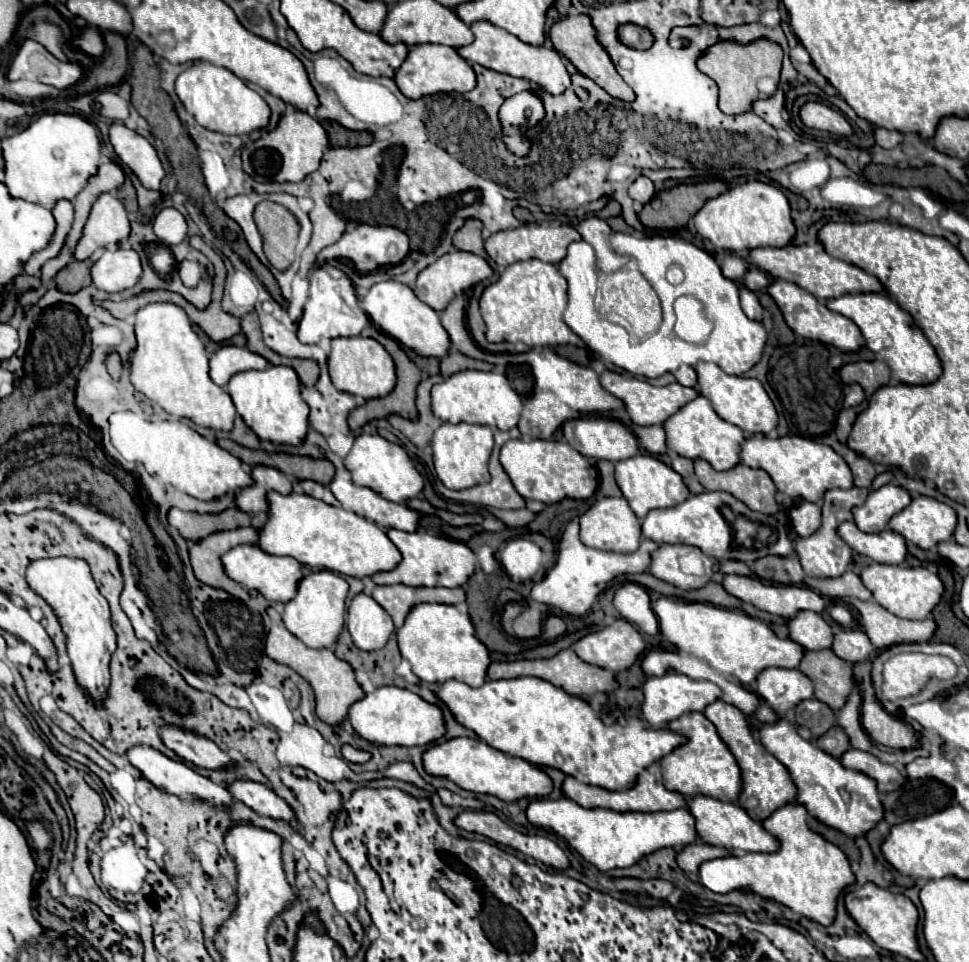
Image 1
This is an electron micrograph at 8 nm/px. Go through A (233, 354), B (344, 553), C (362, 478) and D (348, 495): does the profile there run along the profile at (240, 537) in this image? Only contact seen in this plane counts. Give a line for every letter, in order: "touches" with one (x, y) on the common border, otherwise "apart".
A: apart
B: touches (258, 535)
C: apart
D: apart

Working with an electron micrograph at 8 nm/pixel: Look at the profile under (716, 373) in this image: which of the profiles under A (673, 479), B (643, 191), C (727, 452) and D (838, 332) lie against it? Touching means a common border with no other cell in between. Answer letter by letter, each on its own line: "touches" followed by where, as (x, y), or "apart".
A: apart
B: apart
C: touches (721, 416)
D: apart

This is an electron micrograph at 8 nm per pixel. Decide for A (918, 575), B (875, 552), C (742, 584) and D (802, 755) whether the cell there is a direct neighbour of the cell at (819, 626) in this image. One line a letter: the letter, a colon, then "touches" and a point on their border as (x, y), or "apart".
A: apart
B: apart
C: touches (803, 611)
D: apart

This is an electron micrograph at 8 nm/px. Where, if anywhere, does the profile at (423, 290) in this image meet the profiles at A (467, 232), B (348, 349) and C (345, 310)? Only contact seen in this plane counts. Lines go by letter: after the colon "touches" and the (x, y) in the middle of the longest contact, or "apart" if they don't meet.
A: touches (477, 254)
B: apart
C: apart

